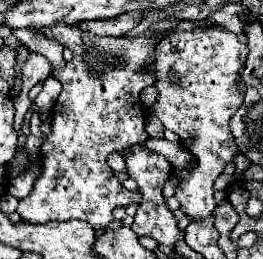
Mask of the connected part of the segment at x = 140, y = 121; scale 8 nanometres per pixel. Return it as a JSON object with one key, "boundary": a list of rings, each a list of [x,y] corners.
{"boundary":[[[165,18],[153,24],[153,32],[129,40],[125,36],[95,36],[79,32],[79,26],[71,28],[41,28],[39,32],[61,40],[75,58],[53,76],[63,82],[63,90],[53,106],[51,136],[41,144],[43,174],[35,182],[33,192],[19,200],[17,212],[23,220],[45,224],[51,220],[85,220],[95,230],[105,230],[113,222],[113,208],[139,202],[139,192],[129,192],[113,178],[113,170],[107,166],[107,156],[119,152],[131,144],[145,142],[147,110],[139,102],[139,92],[151,86],[155,76],[143,72],[153,62],[155,34],[171,30],[177,18]]]}

